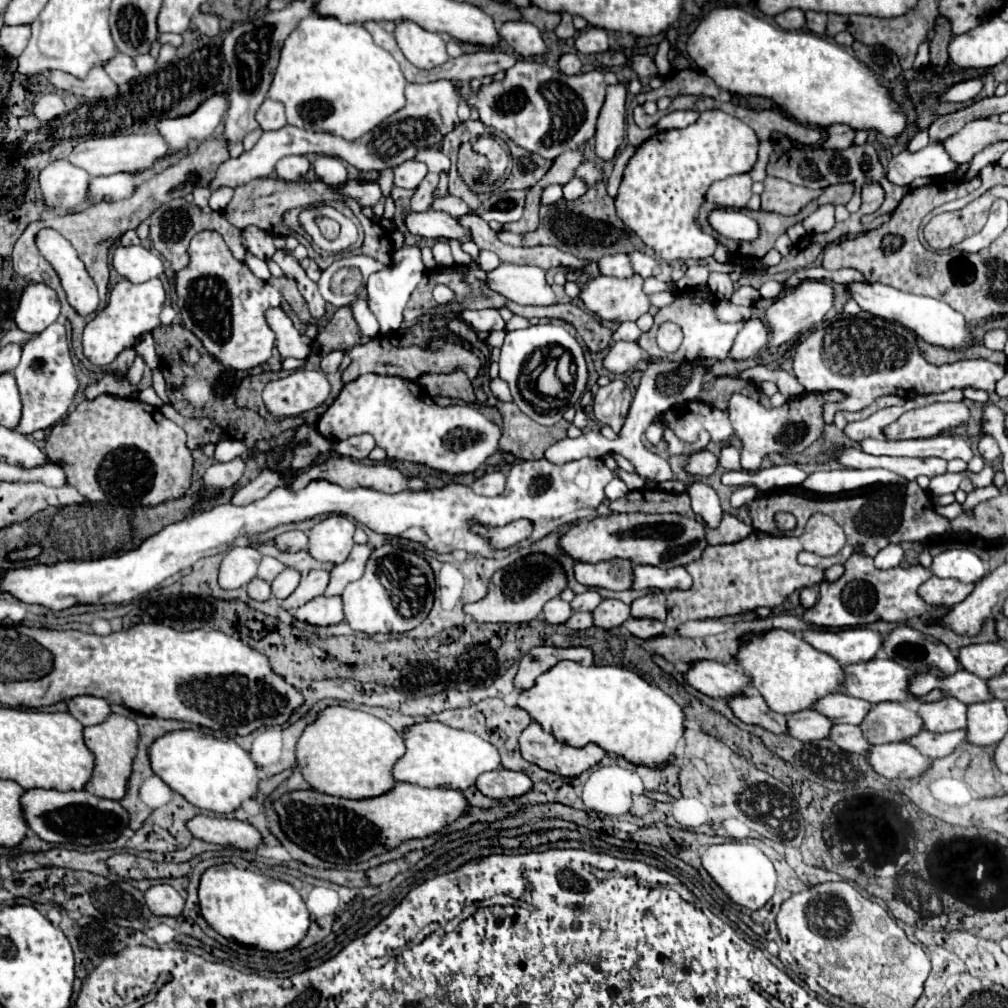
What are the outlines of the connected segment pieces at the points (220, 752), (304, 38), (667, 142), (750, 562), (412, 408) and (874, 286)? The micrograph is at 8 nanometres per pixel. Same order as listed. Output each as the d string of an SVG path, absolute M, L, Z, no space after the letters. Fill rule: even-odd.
M172 731L152 743L150 751L152 771L176 793L180 793L192 805L214 811L214 813L232 813L246 799L252 799L258 793L258 765L230 737L204 735L202 731Z
M310 15L304 21L300 21L300 25L290 33L288 41L284 43L268 97L284 105L286 119L290 125L300 127L302 119L306 131L330 133L354 141L378 127L384 119L388 119L406 105L404 87L406 79L400 71L398 61L386 49L374 43L372 35L364 29L362 23L344 25L334 17Z
M704 111L698 121L688 125L686 129L674 129L656 133L644 145L638 147L636 155L630 159L624 179L616 197L616 213L620 219L638 235L642 241L654 249L658 257L664 261L686 261L686 259L704 259L710 257L716 249L716 239L696 227L694 219L698 215L698 207L704 201L708 185L714 181L726 179L730 175L748 173L758 157L758 137L752 127L748 127L738 117L726 115L724 111Z
M814 513L808 519L806 531L800 537L774 537L768 533L750 533L750 537L742 539L740 543L732 543L732 545L708 545L700 557L700 561L694 561L686 567L686 571L692 575L694 585L688 591L668 591L666 593L666 609L668 609L668 617L666 617L666 627L668 629L676 629L678 625L692 621L692 619L710 619L710 617L724 617L724 615L736 615L736 613L744 613L744 611L752 611L756 607L778 607L784 603L784 599L788 599L796 589L802 587L814 587L818 583L824 581L824 573L820 569L814 567L806 567L800 565L796 561L798 551L812 551L820 557L830 557L836 555L840 551L840 543L844 543L844 531L842 527L824 513Z
M374 373L360 375L352 383L344 385L340 395L334 399L334 403L316 421L316 429L328 441L342 441L342 439L348 439L352 435L368 433L368 435L374 437L376 445L386 451L388 459L422 463L422 465L428 465L436 471L450 473L450 475L474 473L492 453L496 453L498 439L500 439L500 433L502 433L500 427L494 425L490 419L486 419L480 411L476 411L474 405L440 407L432 401L432 397L422 387L420 387L420 393L418 393L416 381L408 381L408 379L392 377L392 375L374 375Z
M868 281L848 283L846 293L870 315L876 315L876 317L882 317L888 321L896 321L896 323L912 329L920 339L928 341L930 345L938 345L944 349L966 349L970 345L976 345L976 341L970 339L970 329L966 327L964 317L960 317L960 313L956 313L952 307L948 307L942 301L936 301L932 297L904 293L904 291L884 285L884 283L868 283Z

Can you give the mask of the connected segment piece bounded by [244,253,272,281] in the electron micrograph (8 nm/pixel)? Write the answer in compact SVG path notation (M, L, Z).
M248 253L248 257L244 259L244 263L250 267L250 271L252 271L256 277L260 277L260 279L264 279L264 281L268 281L268 279L272 277L272 275L270 275L270 269L268 269L268 265L266 265L266 261L254 257L252 253Z

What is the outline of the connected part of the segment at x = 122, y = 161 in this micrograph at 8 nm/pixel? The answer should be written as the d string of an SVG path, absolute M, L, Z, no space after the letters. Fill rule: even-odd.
M126 135L126 137L98 137L78 143L72 153L66 157L72 165L84 169L88 175L112 175L112 173L144 173L152 165L156 165L168 151L168 145L160 141L160 135Z

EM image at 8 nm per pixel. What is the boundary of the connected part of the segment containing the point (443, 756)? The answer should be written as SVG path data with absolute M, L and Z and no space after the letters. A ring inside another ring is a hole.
M438 721L418 723L410 727L402 737L406 743L406 755L396 763L394 769L396 781L406 781L428 789L446 787L466 791L476 783L478 775L502 767L500 753L492 743L478 737L476 733L452 729Z

